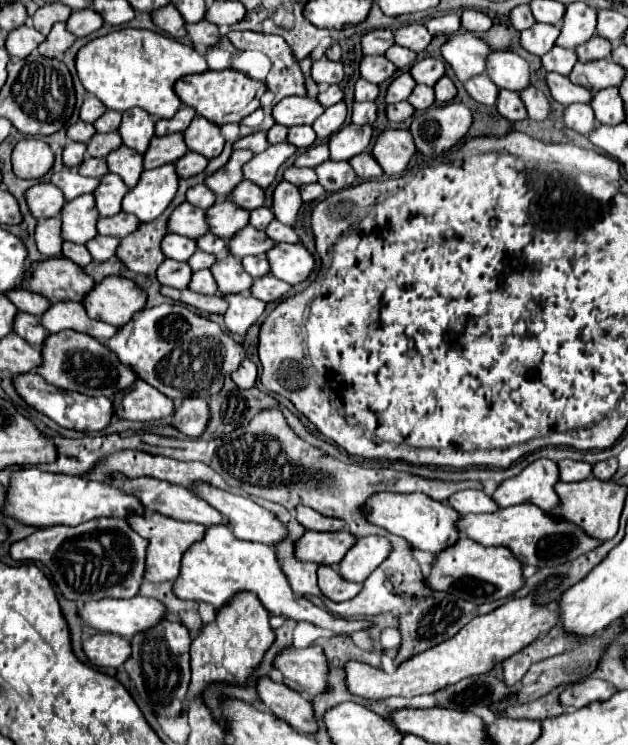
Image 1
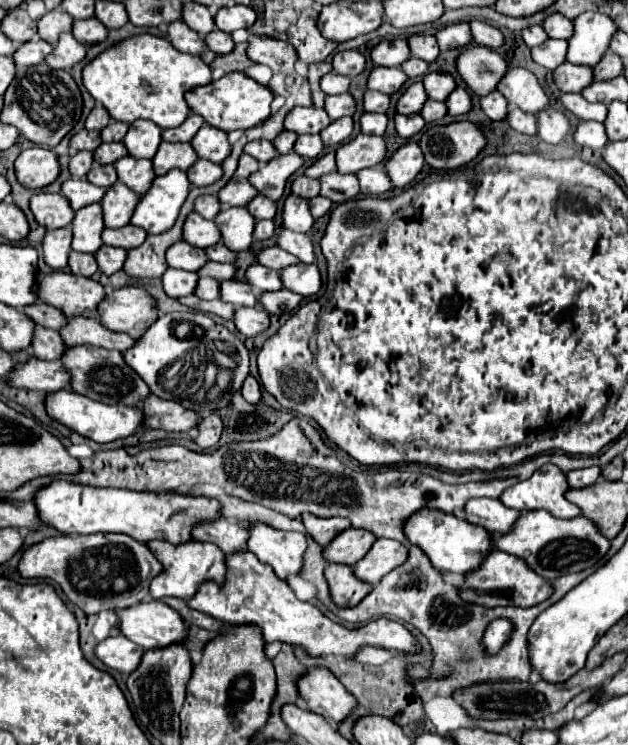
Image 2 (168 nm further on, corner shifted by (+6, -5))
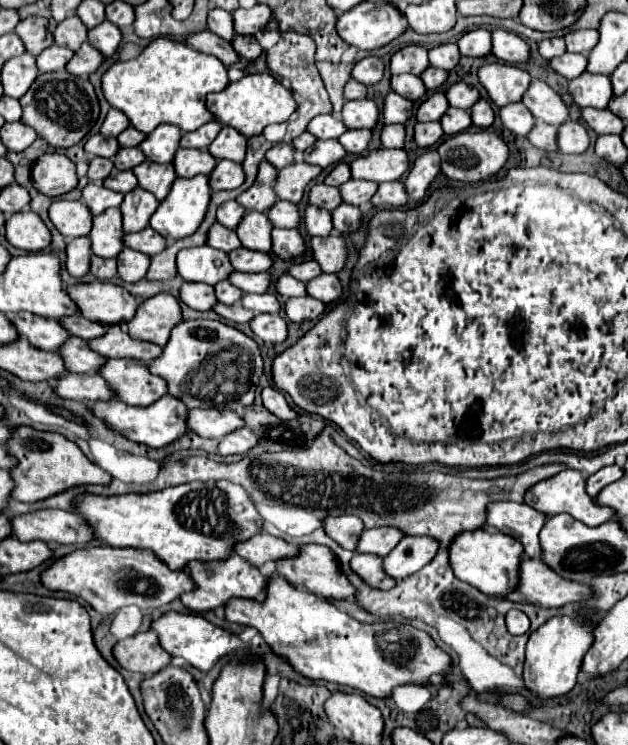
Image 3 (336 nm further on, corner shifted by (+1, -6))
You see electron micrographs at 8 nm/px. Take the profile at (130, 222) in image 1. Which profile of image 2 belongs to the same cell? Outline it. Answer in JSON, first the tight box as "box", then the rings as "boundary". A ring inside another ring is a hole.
{"box":[102,224,146,250],"boundary":[[[126,224],[122,228],[104,228],[102,230],[102,242],[108,246],[120,246],[124,250],[130,250],[134,246],[140,246],[146,240],[146,230],[134,226],[134,224]]]}

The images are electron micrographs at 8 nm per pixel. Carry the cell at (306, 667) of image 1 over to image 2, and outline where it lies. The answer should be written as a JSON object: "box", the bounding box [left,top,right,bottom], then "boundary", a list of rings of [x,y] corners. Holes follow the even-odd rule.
{"box":[296,666,356,722],"boundary":[[[324,666],[310,668],[306,674],[302,674],[302,678],[296,682],[296,688],[302,700],[310,704],[312,712],[332,718],[334,722],[344,720],[356,706],[354,696],[350,696],[338,678]]]}

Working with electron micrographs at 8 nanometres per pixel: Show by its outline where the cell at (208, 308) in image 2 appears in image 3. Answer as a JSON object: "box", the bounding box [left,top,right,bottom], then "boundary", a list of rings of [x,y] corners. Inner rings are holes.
{"box":[227,303,255,323],"boundary":[[[241,303],[227,305],[227,319],[233,323],[249,323],[253,317],[255,317],[255,313],[245,309]]]}

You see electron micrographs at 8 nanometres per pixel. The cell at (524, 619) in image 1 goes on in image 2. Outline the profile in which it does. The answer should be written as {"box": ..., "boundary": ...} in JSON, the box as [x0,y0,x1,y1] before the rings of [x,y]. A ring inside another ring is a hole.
{"box":[482,618,514,654],"boundary":[[[508,618],[492,620],[482,634],[482,646],[486,654],[498,654],[502,646],[506,646],[506,642],[510,640],[512,632],[514,632],[514,624]]]}

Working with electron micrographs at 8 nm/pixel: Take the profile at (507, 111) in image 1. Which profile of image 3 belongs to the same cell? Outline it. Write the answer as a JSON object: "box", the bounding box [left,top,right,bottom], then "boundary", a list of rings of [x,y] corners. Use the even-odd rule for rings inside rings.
{"box":[527,123,557,153],"boundary":[[[537,123],[533,127],[533,131],[527,135],[527,139],[531,141],[531,145],[535,145],[537,149],[543,149],[547,153],[557,153],[557,127],[545,125],[545,123]]]}

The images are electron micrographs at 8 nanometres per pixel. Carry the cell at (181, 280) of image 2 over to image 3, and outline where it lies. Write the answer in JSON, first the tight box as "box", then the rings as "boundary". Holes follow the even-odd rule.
{"box":[181,283,217,311],"boundary":[[[183,283],[181,287],[181,299],[187,303],[191,309],[197,311],[211,311],[217,305],[215,289],[207,287],[205,283]]]}

